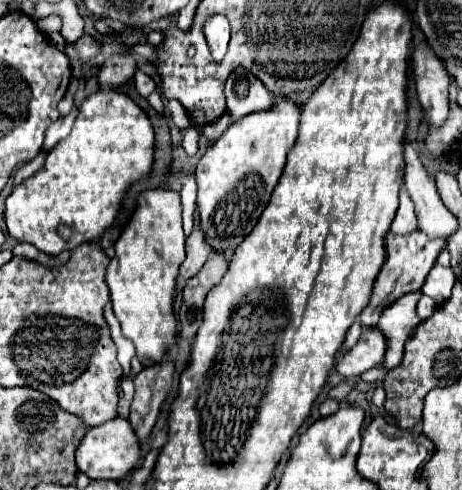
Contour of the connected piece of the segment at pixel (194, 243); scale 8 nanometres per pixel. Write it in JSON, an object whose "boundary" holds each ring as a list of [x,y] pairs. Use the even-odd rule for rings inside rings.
{"boundary":[[[195,220],[195,228],[193,228],[193,234],[189,236],[187,240],[187,258],[179,270],[179,276],[177,276],[177,288],[175,288],[175,298],[177,294],[181,292],[181,288],[185,286],[185,282],[189,278],[193,278],[193,274],[197,274],[201,270],[201,266],[205,264],[207,256],[211,254],[211,248],[209,244],[205,242],[205,236],[199,228],[199,222]]]}

